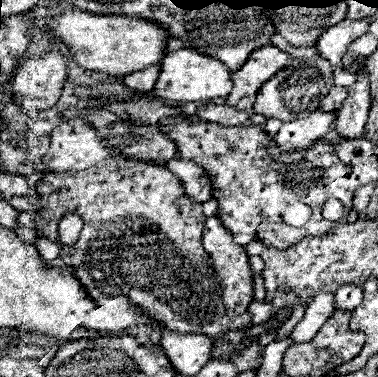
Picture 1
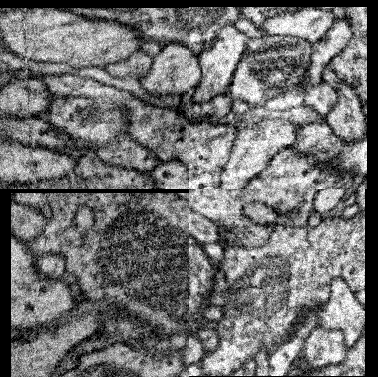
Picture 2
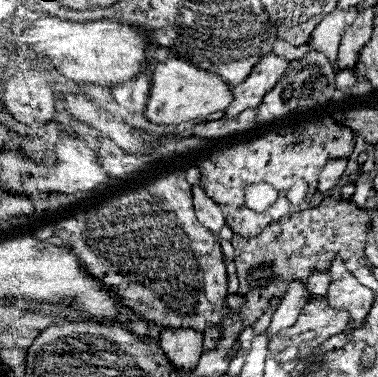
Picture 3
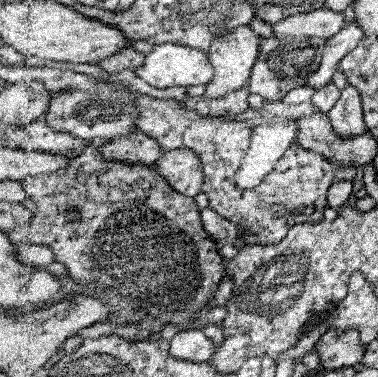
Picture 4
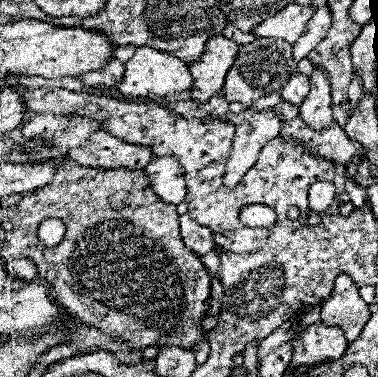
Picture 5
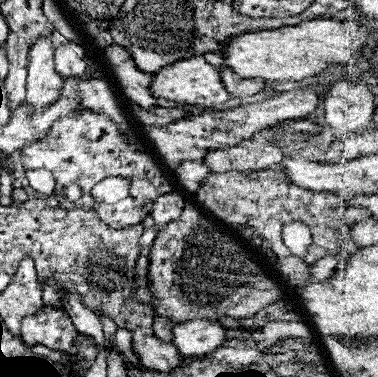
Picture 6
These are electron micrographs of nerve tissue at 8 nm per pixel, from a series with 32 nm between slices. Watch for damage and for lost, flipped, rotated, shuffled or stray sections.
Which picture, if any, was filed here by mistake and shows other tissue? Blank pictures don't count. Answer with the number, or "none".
none

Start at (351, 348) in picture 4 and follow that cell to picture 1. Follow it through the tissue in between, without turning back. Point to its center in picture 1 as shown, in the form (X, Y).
(334, 344)

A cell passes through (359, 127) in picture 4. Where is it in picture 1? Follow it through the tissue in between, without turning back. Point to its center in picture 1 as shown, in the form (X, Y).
(352, 119)

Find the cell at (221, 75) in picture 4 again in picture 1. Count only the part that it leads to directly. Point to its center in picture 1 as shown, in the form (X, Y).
(267, 60)

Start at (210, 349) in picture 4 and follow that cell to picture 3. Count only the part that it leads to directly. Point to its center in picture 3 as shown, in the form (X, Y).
(184, 349)

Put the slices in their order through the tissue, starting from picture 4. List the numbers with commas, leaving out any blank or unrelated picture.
4, 2, 5, 6, 3, 1

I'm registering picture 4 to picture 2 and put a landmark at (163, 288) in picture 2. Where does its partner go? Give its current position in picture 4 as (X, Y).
(156, 284)

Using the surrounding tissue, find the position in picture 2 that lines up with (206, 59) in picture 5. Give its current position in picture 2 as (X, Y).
(218, 52)

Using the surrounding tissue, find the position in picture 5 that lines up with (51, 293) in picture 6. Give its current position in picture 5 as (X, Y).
(314, 307)

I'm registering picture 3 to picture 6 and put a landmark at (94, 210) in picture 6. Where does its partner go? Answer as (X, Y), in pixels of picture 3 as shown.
(275, 217)

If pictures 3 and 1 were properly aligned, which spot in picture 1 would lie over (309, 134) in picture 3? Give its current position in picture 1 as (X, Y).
(318, 174)

